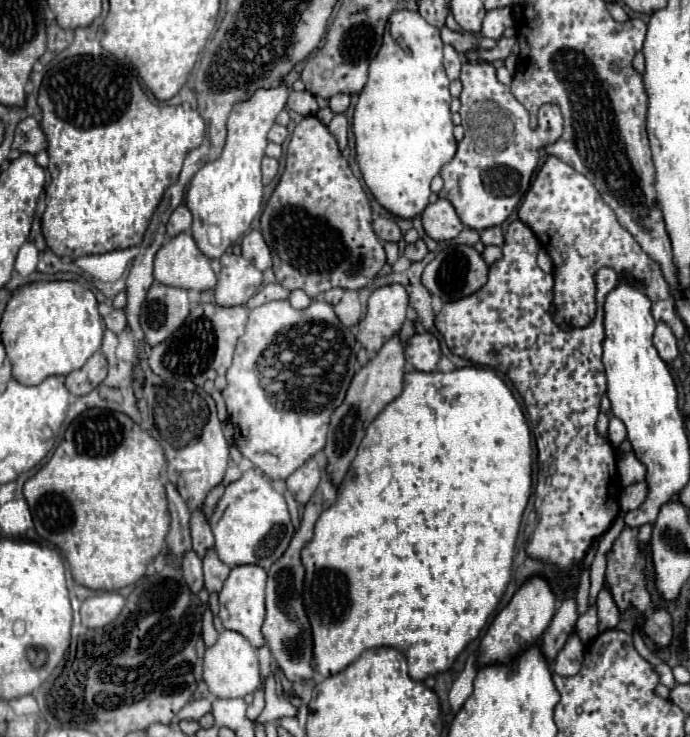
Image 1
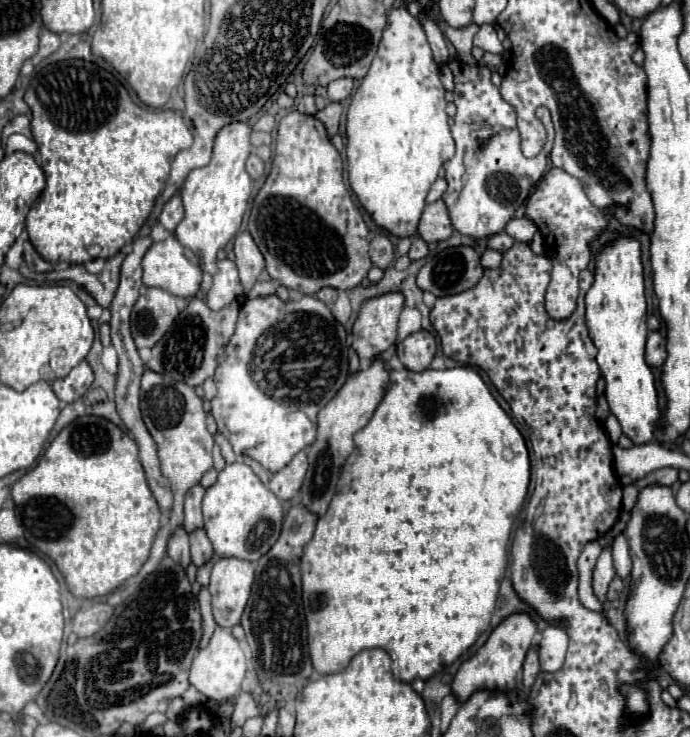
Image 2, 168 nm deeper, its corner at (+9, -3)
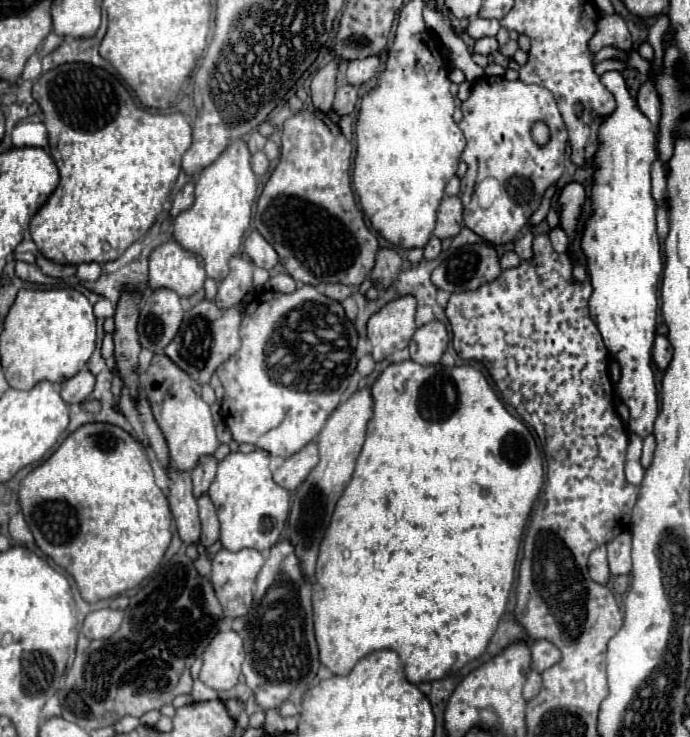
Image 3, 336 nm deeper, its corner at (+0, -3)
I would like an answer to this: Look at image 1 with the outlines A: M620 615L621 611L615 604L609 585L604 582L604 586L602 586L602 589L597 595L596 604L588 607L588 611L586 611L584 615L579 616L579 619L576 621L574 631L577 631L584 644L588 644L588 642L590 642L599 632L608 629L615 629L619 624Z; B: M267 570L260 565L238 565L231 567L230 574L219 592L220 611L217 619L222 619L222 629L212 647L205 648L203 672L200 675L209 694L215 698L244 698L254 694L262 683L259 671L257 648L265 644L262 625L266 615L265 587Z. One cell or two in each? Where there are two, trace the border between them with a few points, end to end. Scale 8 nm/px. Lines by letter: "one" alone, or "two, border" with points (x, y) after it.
A: two, border (595, 604), (597, 618), (599, 631)
B: two, border (222, 629), (236, 630), (256, 648)

